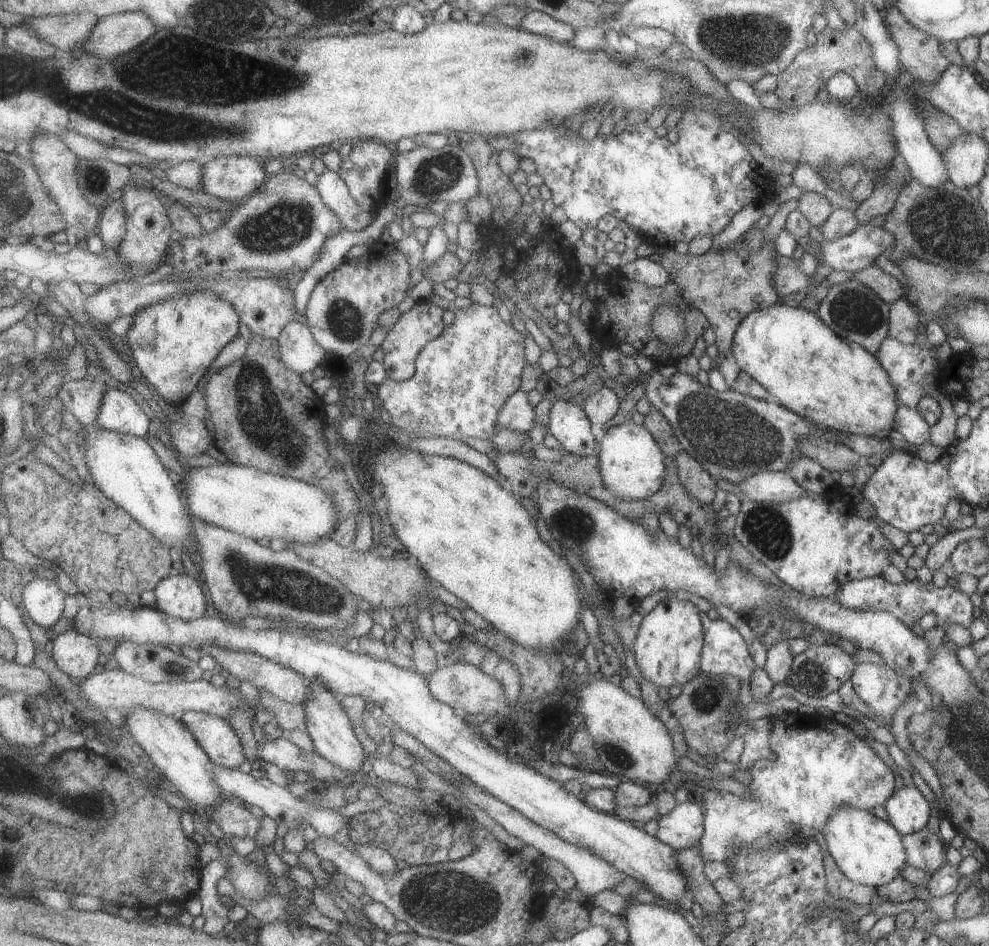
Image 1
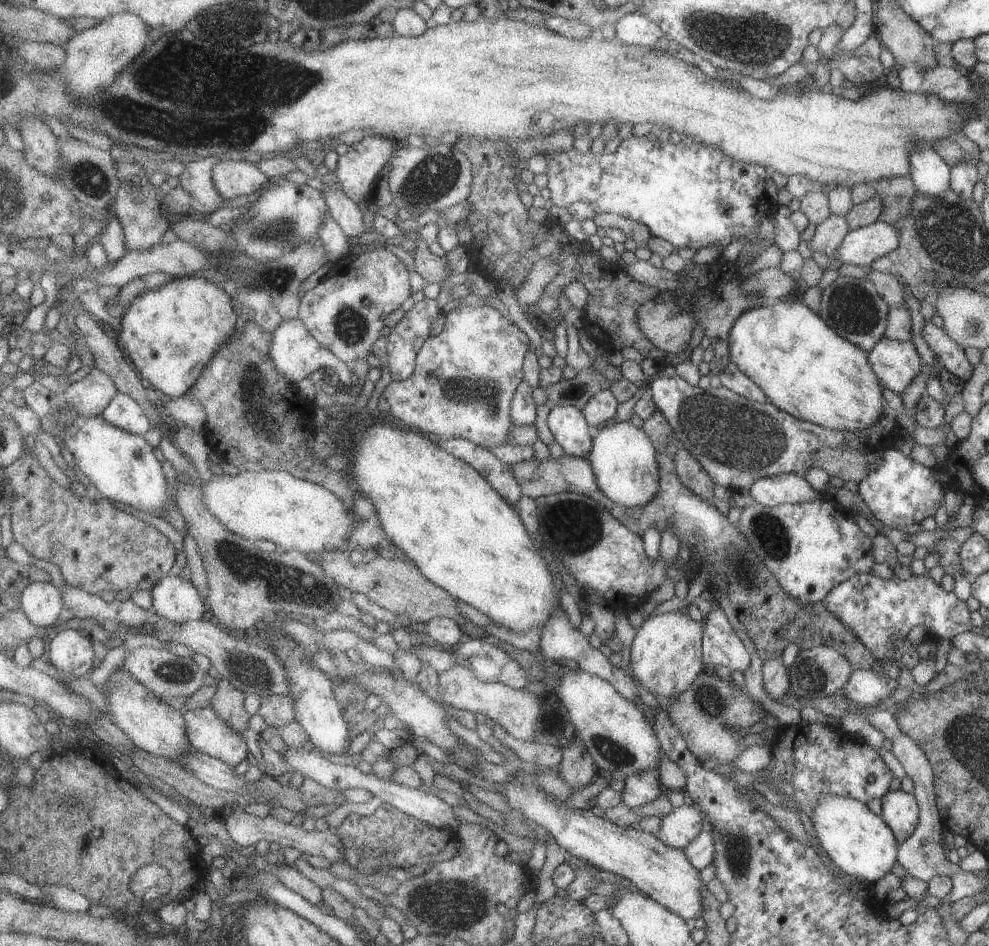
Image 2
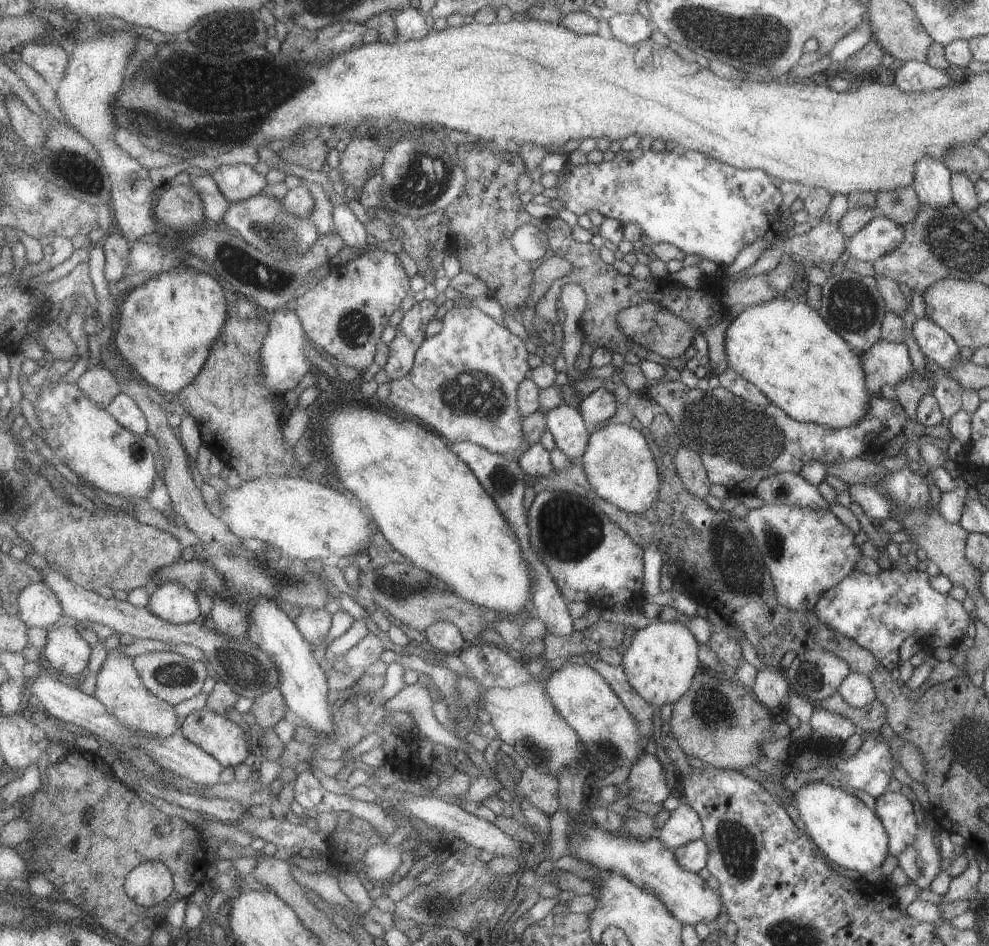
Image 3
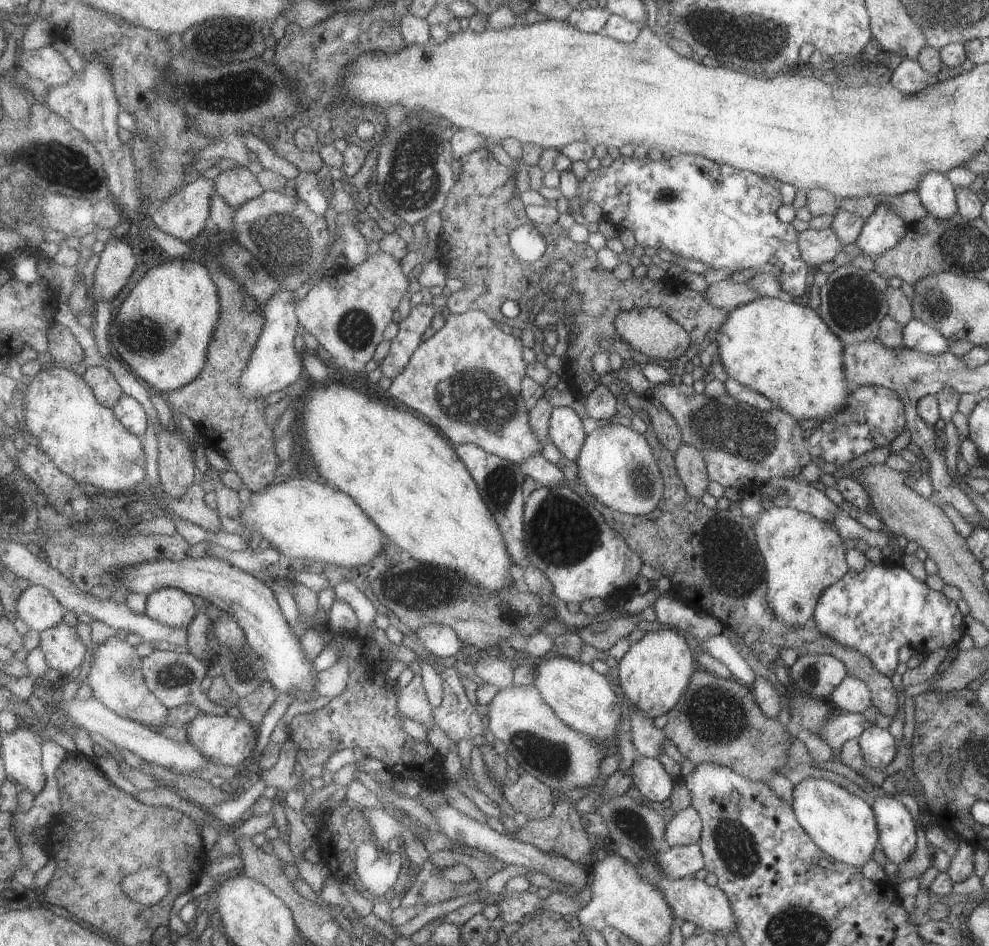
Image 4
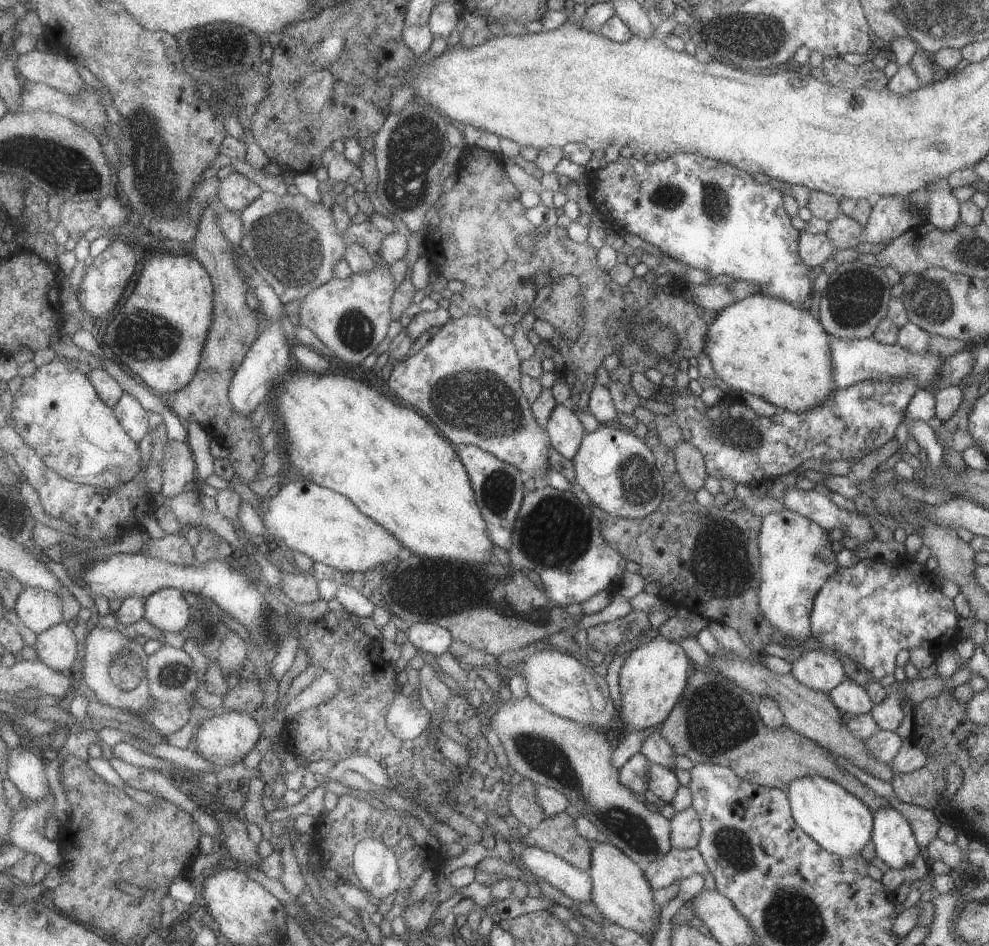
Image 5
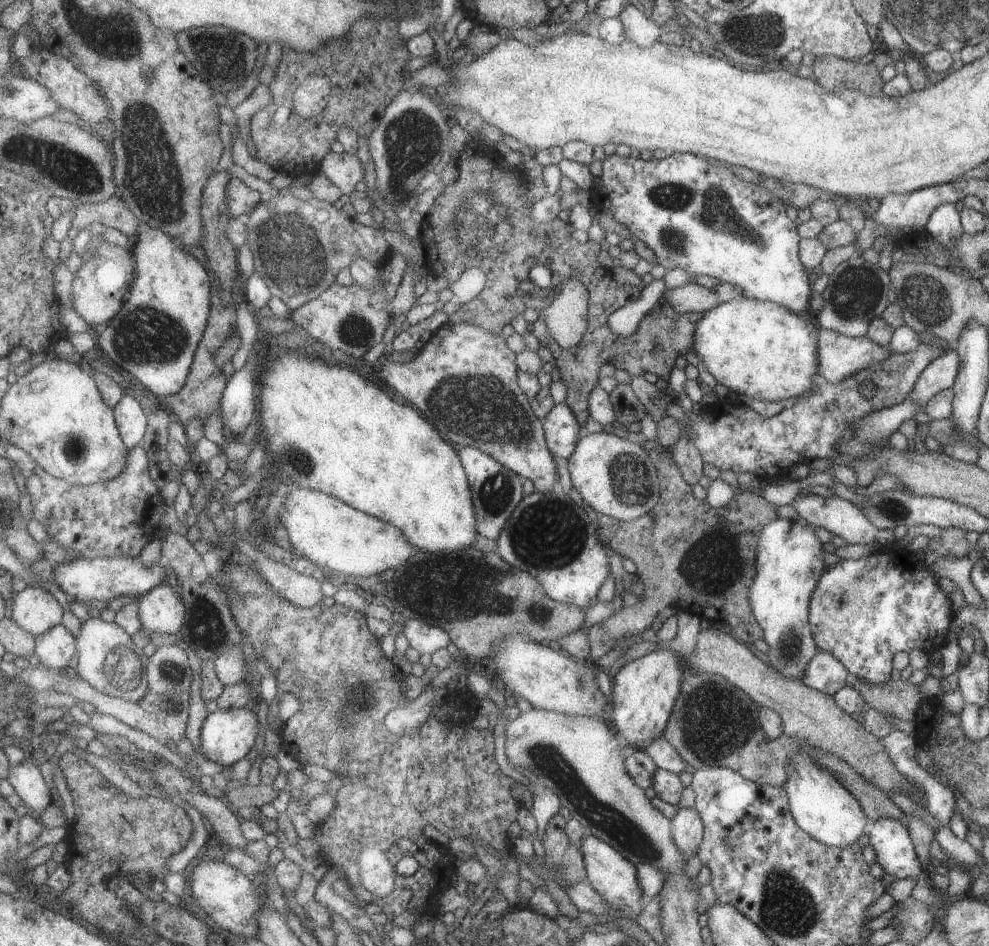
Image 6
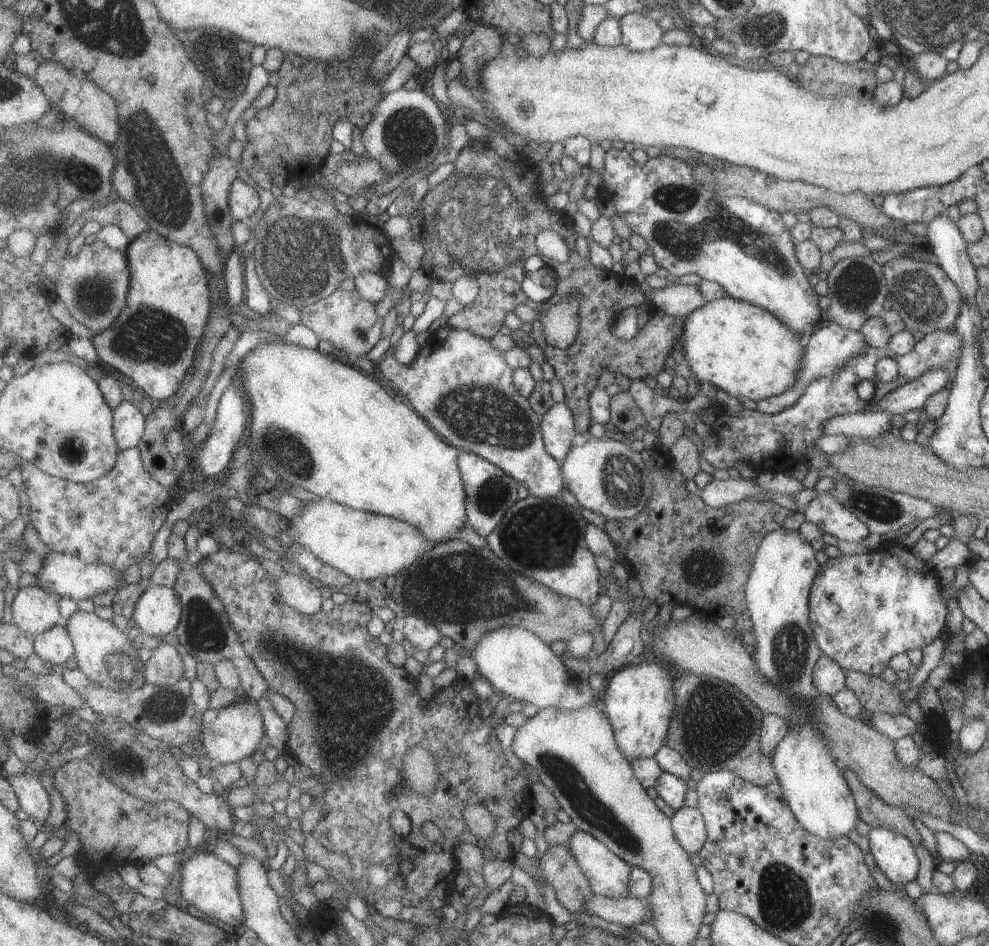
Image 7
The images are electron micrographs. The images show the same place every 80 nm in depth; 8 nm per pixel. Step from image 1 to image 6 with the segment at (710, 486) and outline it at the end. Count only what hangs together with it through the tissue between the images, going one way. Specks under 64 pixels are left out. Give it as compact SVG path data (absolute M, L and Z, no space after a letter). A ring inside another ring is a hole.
M680 436L670 453L682 474L683 480L690 486L697 483L699 477L707 472L699 451L687 437Z

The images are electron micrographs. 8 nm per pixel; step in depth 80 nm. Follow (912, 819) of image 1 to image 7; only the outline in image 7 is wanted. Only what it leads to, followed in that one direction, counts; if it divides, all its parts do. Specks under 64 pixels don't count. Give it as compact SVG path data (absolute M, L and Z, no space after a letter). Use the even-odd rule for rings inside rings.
M877 826L869 831L867 840L876 866L893 884L904 886L915 880L919 862L914 845L905 836Z

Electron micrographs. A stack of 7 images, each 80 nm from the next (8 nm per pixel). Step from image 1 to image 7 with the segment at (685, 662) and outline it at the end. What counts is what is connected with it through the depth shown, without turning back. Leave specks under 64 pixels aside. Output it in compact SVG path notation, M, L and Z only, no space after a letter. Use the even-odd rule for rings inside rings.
M643 656L638 664L615 671L606 679L601 691L599 706L609 720L617 748L627 761L639 756L652 758L664 746L665 734L668 734L672 721L675 706L673 679L665 668L653 662L652 657Z

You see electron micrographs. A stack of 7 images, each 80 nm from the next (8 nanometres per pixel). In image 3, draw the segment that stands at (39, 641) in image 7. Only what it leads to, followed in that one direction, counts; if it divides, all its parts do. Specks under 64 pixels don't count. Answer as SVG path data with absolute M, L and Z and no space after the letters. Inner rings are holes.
M70 623L54 627L47 632L44 656L51 664L51 672L57 676L75 678L87 670L91 658L89 642Z

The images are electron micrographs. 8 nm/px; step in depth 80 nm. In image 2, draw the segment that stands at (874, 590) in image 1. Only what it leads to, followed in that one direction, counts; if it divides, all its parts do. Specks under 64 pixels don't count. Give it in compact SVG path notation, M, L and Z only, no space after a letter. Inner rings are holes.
M857 574L848 580L837 584L821 601L823 608L836 620L839 620L849 632L853 632L861 644L871 652L871 655L884 667L893 663L893 644L891 640L897 636L906 636L914 626L923 626L926 635L930 639L951 640L953 636L961 632L971 631L970 611L967 604L959 600L953 592L945 592L938 584L935 584L928 574L911 575L907 580L899 580L897 576L889 580L881 580L870 574Z

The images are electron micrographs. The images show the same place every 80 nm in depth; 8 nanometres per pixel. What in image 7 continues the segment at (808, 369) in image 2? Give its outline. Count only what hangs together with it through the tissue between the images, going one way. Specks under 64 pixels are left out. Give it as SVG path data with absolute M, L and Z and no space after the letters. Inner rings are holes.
M732 297L713 300L699 306L684 317L683 330L679 336L679 346L683 350L685 364L697 383L709 382L715 389L741 400L761 401L771 396L783 394L795 385L795 372L803 356L804 336L793 334L785 324L781 324L771 312L765 312L753 304Z

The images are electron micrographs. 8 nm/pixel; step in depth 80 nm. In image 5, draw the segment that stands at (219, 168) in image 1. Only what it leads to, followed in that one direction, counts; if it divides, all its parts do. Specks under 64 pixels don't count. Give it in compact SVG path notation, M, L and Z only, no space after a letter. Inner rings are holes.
M235 172L220 181L218 191L222 206L233 212L243 212L264 195L264 190L256 182L244 174Z

